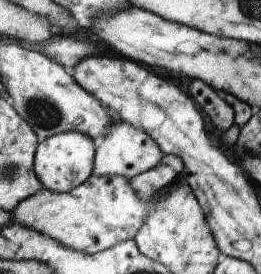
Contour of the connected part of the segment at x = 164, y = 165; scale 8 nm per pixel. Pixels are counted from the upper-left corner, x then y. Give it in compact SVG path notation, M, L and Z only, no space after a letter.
M164 155L162 162L155 169L139 174L133 179L134 190L149 201L159 190L177 181L184 171L183 161L179 155Z

